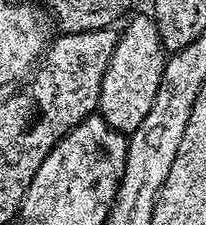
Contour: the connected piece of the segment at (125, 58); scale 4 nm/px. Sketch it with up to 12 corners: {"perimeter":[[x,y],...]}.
{"perimeter":[[153,16],[121,30],[97,112],[127,135],[144,123],[168,56]]}

